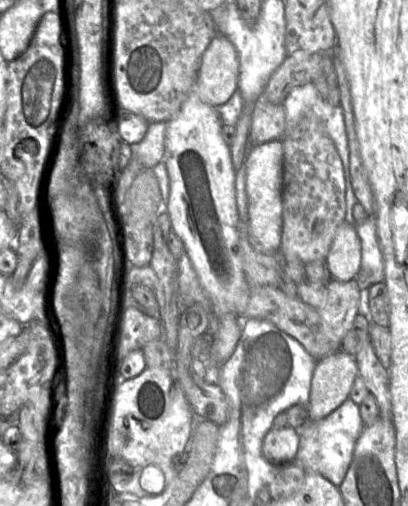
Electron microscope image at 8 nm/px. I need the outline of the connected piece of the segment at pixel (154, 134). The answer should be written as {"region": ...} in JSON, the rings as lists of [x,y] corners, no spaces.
{"region":[[[149,122],[147,131],[143,139],[135,144],[131,144],[132,160],[137,160],[145,168],[153,168],[163,160],[164,137],[166,122]]]}

